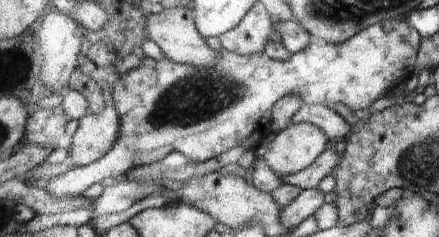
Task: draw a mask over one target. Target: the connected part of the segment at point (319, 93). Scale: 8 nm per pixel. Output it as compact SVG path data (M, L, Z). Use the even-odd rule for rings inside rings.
M400 18L386 19L376 23L374 26L368 27L365 30L359 31L358 34L355 34L353 38L349 39L347 42L344 42L340 45L326 44L321 47L315 44L311 44L297 53L291 54L287 59L284 60L275 60L269 56L266 56L263 52L256 54L243 54L239 55L238 53L227 51L222 49L218 52L218 62L213 67L201 66L195 67L191 64L180 64L175 63L163 56L154 54L152 57L145 57L144 60L139 64L139 67L135 69L130 69L122 73L117 81L113 83L113 97L114 97L114 108L118 112L118 118L121 120L120 128L118 131L118 139L114 143L113 149L105 155L105 157L100 160L94 161L89 166L83 166L80 168L71 168L67 171L57 175L57 177L52 177L49 181L42 183L42 186L47 190L54 198L63 199L63 198L74 198L79 197L85 193L87 187L91 187L91 183L101 183L103 179L107 177L113 177L113 181L126 179L126 177L140 165L149 165L149 163L155 163L166 157L167 154L173 152L182 153L188 160L192 162L204 162L208 159L217 157L218 155L225 154L226 151L236 147L244 147L257 149L264 141L264 138L260 136L260 130L262 124L272 119L272 114L274 113L274 106L286 95L298 95L302 99L303 104L323 104L326 106L335 106L336 104L343 104L348 108L351 108L353 112L361 111L361 109L367 109L371 107L374 101L384 97L385 95L392 94L394 89L398 87L401 88L404 85L411 75L414 73L414 67L417 63L418 49L421 45L422 37L411 24L408 24L407 21Z

